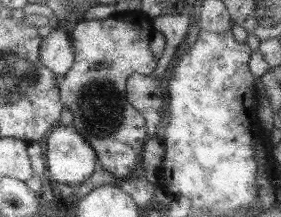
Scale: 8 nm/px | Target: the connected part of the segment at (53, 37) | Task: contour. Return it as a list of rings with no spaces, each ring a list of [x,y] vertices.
[[[52,27],[49,34],[40,40],[39,57],[57,79],[72,67],[74,51],[71,51],[71,46],[67,35],[57,31],[56,27]]]

